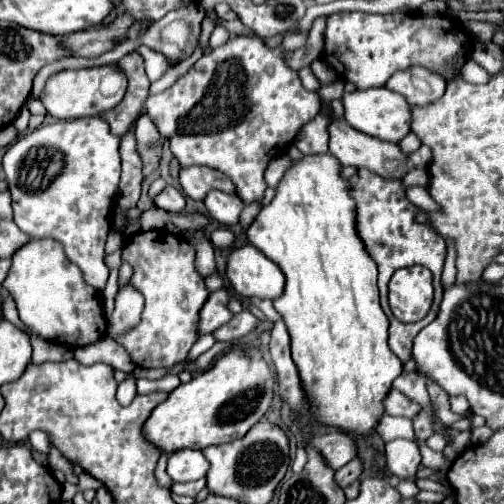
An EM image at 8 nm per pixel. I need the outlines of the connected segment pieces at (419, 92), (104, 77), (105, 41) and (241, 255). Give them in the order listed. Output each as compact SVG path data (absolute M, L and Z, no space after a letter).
M412 66L394 74L386 82L386 88L402 94L408 104L426 106L444 94L446 80L440 74L434 74L422 66Z
M116 64L96 66L96 68L80 68L80 70L62 70L48 78L44 92L40 96L42 104L46 106L48 114L56 120L74 120L86 116L98 116L116 108L126 92L128 80Z
M122 16L120 20L112 22L110 26L90 28L90 30L82 30L82 32L76 32L76 34L62 36L62 46L68 48L72 56L96 58L102 52L116 46L116 40L128 32L130 22L132 22L132 18Z
M252 244L234 246L228 252L226 278L240 296L274 300L284 288L282 270Z

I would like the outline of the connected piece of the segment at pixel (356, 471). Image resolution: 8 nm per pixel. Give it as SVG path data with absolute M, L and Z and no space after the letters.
M354 458L352 462L348 462L348 464L342 466L340 470L336 470L334 480L336 480L336 484L338 484L340 488L346 488L346 486L350 486L354 480L358 480L360 472L362 472L362 462L360 462L360 458Z

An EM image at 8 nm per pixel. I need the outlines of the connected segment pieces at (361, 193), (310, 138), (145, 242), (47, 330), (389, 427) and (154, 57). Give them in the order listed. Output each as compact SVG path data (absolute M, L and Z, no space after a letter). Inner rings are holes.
M358 168L358 172L352 178L348 178L348 190L350 190L352 200L356 202L356 232L358 232L366 252L372 256L372 260L376 262L378 272L380 272L378 274L380 304L382 304L382 310L390 318L390 348L402 362L408 362L412 358L410 346L412 346L412 340L416 338L418 330L422 330L426 324L430 324L438 316L438 308L440 308L442 294L444 294L444 288L440 284L440 276L442 276L442 268L444 268L444 260L446 260L444 238L430 228L430 222L426 222L426 226L424 226L424 224L418 224L414 220L418 216L420 208L414 206L406 198L402 180L382 178L372 170ZM394 182L398 182L398 184L394 184ZM416 254L422 254L422 266L426 266L434 274L434 290L436 290L434 292L434 304L432 304L432 310L428 312L426 318L412 322L412 324L404 324L404 322L392 320L392 312L388 306L388 282L390 282L394 270L418 264L416 258L420 258L420 256L416 256Z
M318 114L304 130L298 132L294 146L302 154L326 154L328 152L328 134L326 134L326 118Z
M166 228L136 232L124 242L122 260L134 270L130 284L144 296L144 310L140 324L118 342L142 368L170 368L184 362L188 350L198 340L198 312L208 298L204 278L194 268L192 246Z
M32 238L18 248L2 286L14 298L20 320L46 340L86 346L106 336L98 290L84 282L78 266L66 258L64 246L52 238Z
M387 413L380 419L376 427L376 433L385 442L392 441L399 437L416 441L412 421L410 419L390 416Z
M140 46L137 50L142 54L144 62L146 62L146 74L148 78L160 78L164 72L168 72L170 68L174 68L176 64L170 64L170 58L166 58L164 54L156 52L156 50L150 50L148 46Z

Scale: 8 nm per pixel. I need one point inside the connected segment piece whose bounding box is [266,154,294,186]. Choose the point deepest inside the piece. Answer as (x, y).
(278, 166)

